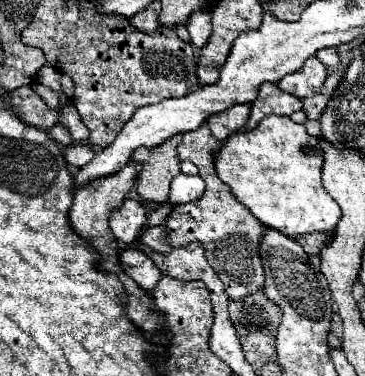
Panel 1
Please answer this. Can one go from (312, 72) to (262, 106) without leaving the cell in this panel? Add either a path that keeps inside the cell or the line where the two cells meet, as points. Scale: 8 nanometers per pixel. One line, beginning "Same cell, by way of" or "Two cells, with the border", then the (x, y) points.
Two cells, with the border (277, 84), (280, 90), (283, 90), (288, 94), (293, 94), (296, 98), (302, 99)

